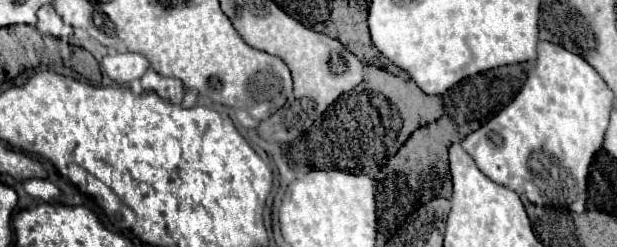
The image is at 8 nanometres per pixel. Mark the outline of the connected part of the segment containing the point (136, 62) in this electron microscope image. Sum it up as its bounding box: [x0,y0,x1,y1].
[102,53,150,85]

